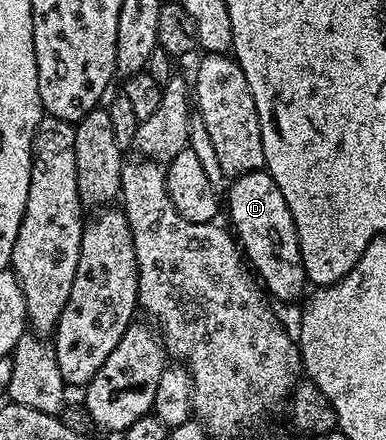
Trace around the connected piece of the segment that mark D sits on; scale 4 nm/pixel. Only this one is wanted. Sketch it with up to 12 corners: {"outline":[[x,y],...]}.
{"outline":[[265,171],[229,182],[233,236],[265,292],[308,289],[296,223]]}

